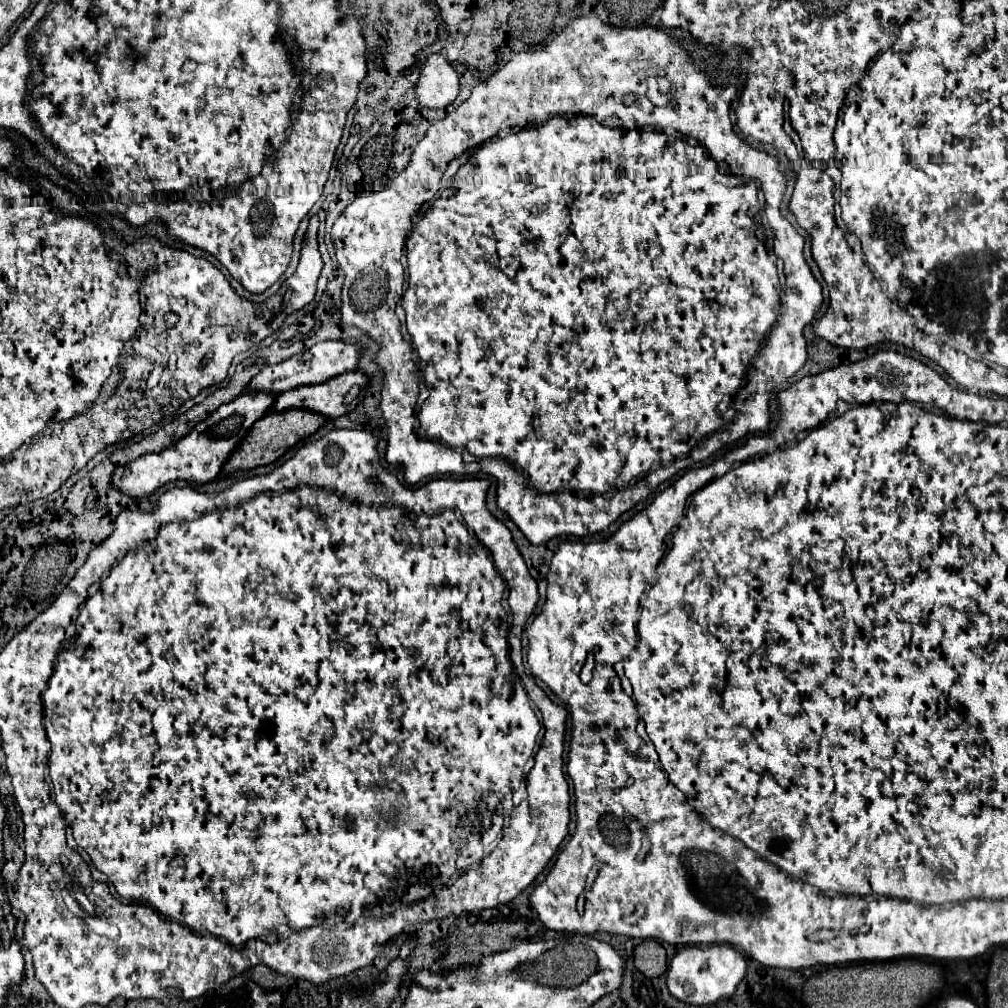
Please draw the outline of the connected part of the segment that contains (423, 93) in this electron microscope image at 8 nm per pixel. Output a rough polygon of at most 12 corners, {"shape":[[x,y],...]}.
{"shape":[[435,53],[421,69],[415,93],[423,107],[447,107],[459,77]]}

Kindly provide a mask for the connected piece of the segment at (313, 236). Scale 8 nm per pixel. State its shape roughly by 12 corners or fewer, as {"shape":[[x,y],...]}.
{"shape":[[319,219],[309,229],[299,259],[299,307],[313,301],[323,261],[317,251]]}

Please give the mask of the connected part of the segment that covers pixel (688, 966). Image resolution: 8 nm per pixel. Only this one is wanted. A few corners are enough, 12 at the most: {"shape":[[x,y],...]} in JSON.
{"shape":[[729,945],[685,947],[667,987],[689,1005],[735,993],[747,963]]}

